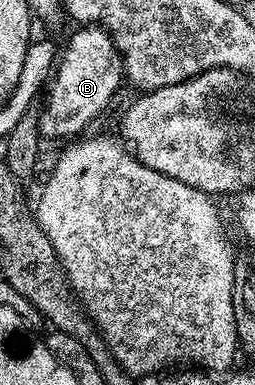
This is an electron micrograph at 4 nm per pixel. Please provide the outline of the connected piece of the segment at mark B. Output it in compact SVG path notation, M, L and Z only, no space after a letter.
M86 24L77 30L73 42L60 54L47 89L49 102L43 105L41 115L41 131L46 138L71 139L84 134L84 129L109 108L111 99L123 85L123 58L108 30L96 24Z

